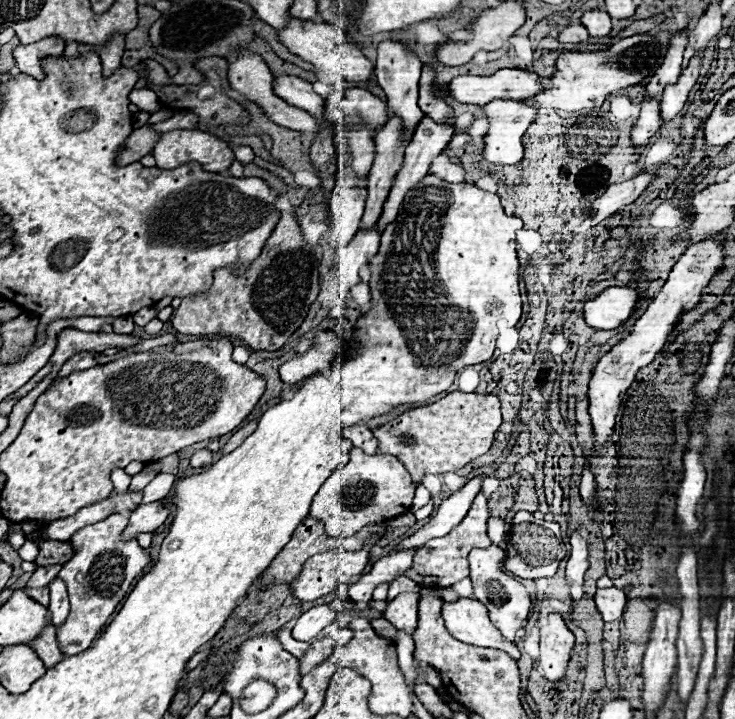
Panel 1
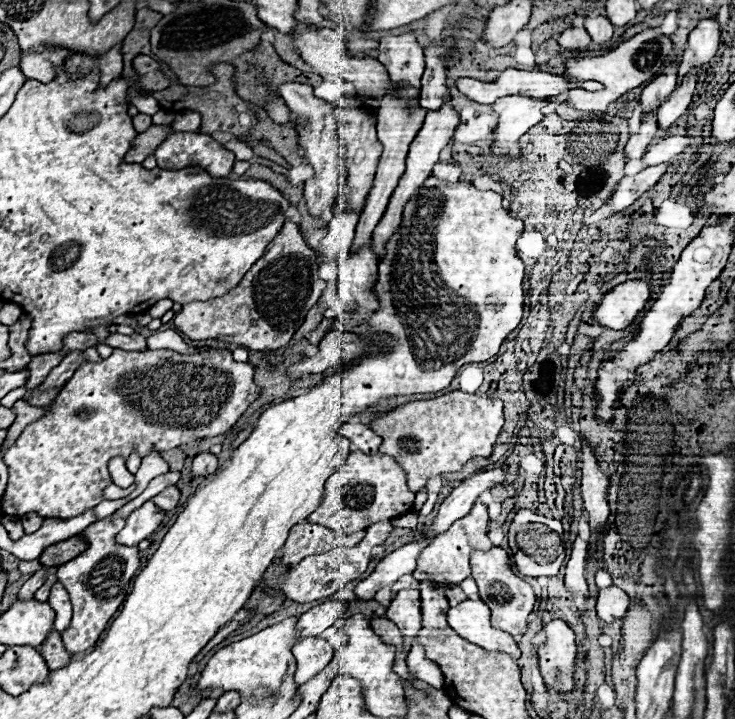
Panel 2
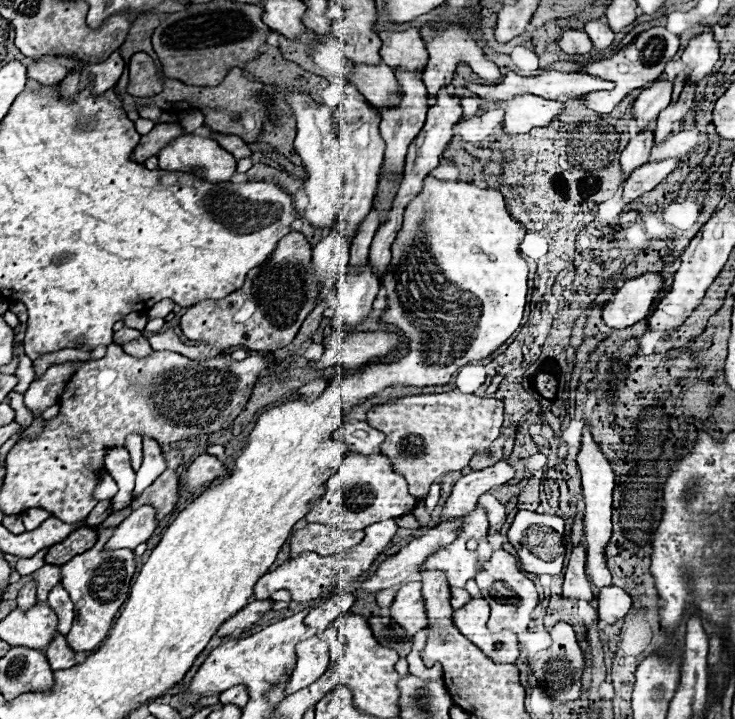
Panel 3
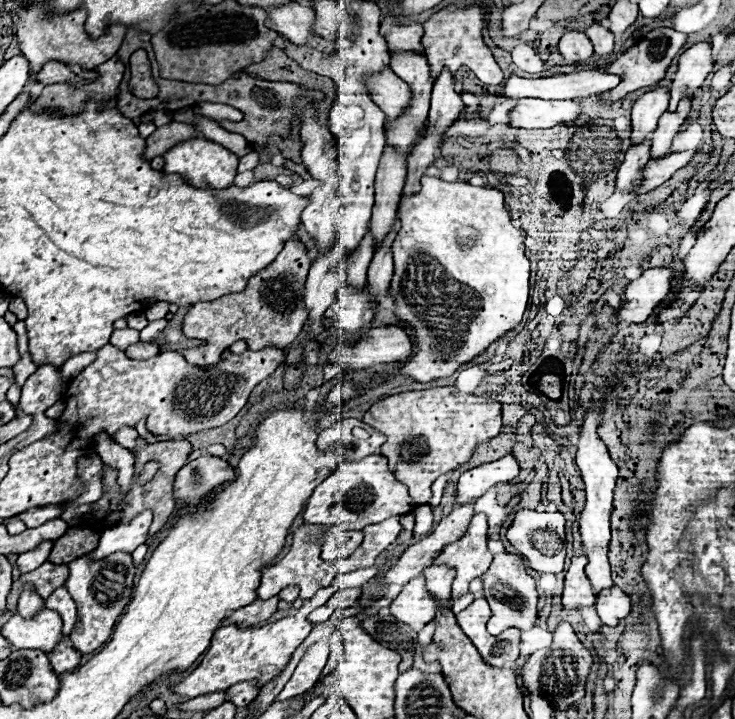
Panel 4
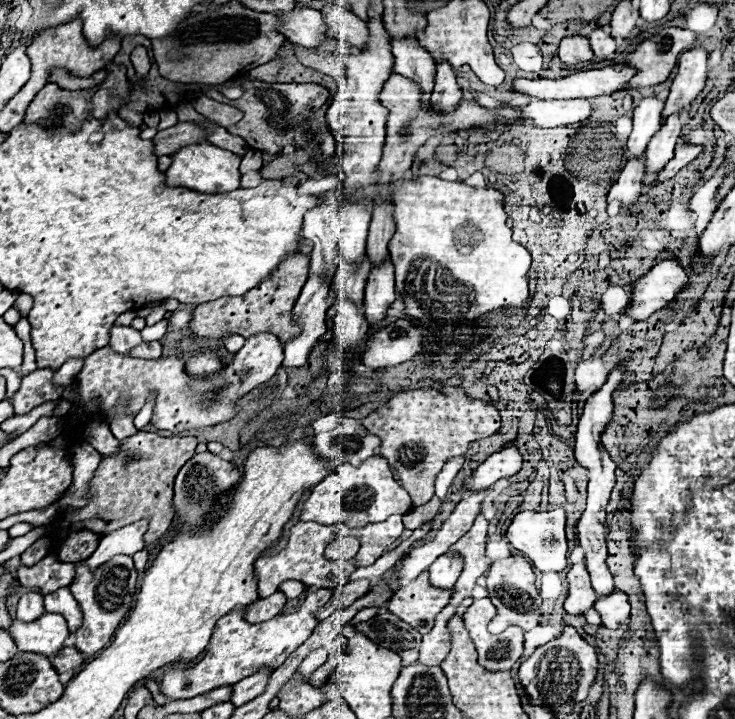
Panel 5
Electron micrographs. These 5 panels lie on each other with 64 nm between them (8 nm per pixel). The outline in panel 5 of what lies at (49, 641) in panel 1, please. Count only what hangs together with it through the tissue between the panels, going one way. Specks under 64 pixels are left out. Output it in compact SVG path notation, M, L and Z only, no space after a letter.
M66 646L64 650L60 650L60 654L56 658L50 660L52 666L62 674L68 670L78 670L84 662L84 656L74 648L74 646Z

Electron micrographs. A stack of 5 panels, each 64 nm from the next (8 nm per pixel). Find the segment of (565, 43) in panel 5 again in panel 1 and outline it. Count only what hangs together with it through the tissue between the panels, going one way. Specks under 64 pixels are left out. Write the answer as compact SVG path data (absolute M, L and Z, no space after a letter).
M570 24L568 28L564 28L558 36L560 44L584 44L588 40L588 32L582 24Z

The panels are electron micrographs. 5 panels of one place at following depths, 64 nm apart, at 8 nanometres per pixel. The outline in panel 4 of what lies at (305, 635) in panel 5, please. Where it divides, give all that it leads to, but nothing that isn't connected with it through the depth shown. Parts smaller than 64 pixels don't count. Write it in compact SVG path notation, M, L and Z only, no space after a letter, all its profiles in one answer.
M374 564L370 568L360 568L354 572L340 574L334 580L334 586L318 590L318 594L314 598L306 600L302 608L296 612L296 616L286 616L286 618L276 620L272 624L264 624L260 628L238 628L236 624L224 624L222 622L216 628L214 638L210 642L210 648L208 648L204 660L198 664L198 668L194 672L190 672L188 676L184 676L178 684L170 686L170 690L178 696L184 696L184 698L196 698L196 696L218 692L218 690L228 690L232 684L238 684L244 680L258 680L258 684L264 686L266 682L270 682L276 674L280 674L286 668L294 650L304 642L304 638L314 628L314 624L308 622L308 614L314 608L326 604L338 588L362 586L362 584L370 582L372 578L376 578L380 574L380 570L382 570L382 566Z

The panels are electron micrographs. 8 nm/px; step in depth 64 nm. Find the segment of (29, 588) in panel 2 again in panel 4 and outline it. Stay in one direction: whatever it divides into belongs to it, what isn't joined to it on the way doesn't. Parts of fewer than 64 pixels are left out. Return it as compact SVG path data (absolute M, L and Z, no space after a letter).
M24 590L18 600L18 614L22 618L32 618L38 610L44 610L44 600L34 590Z

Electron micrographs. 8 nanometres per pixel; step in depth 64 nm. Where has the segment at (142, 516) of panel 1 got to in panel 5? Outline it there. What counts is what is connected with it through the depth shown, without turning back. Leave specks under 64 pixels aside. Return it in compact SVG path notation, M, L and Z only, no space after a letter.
M140 520L120 530L114 530L108 536L102 536L100 546L88 560L84 560L84 566L88 570L96 570L98 566L102 566L104 562L108 562L118 554L126 554L126 556L136 554L138 550L144 548L144 540L142 540L144 532L146 532L146 520Z

